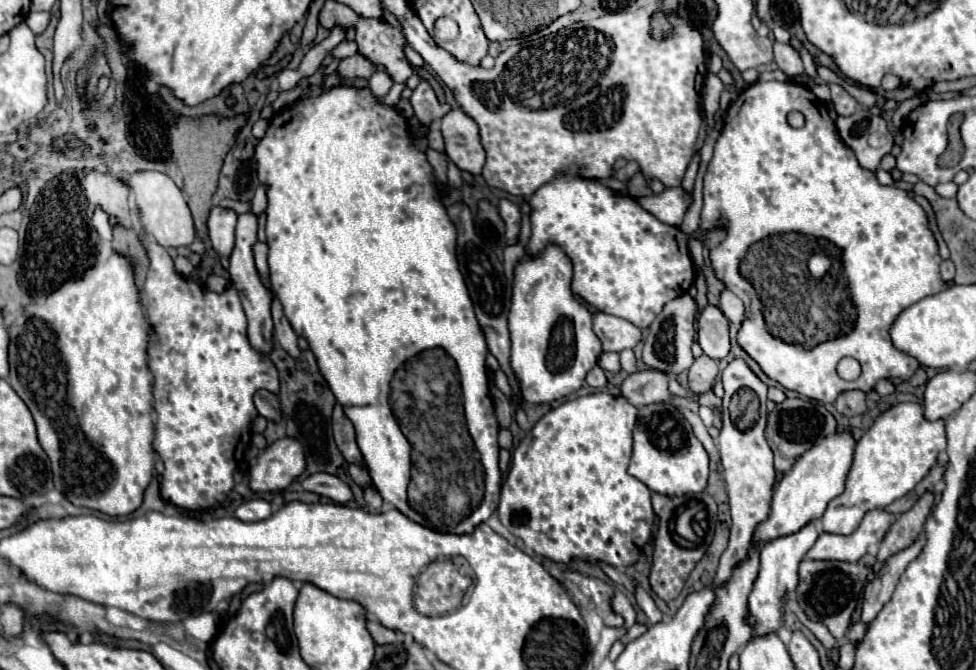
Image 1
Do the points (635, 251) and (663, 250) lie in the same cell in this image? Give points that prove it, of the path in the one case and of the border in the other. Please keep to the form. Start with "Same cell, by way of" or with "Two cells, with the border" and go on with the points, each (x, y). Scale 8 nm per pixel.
Same cell, by way of (649, 250)

